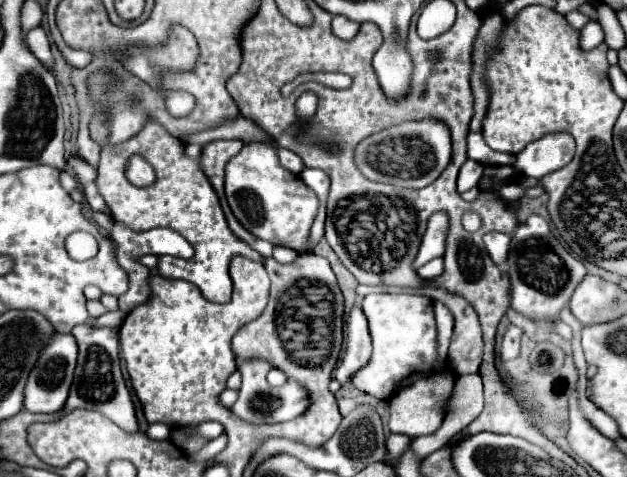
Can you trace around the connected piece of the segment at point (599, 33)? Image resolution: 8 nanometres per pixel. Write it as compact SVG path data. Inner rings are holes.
M589 21L589 25L585 25L585 29L579 31L581 37L579 37L579 43L581 43L581 49L589 51L593 47L597 47L599 43L603 43L603 29L597 21Z

